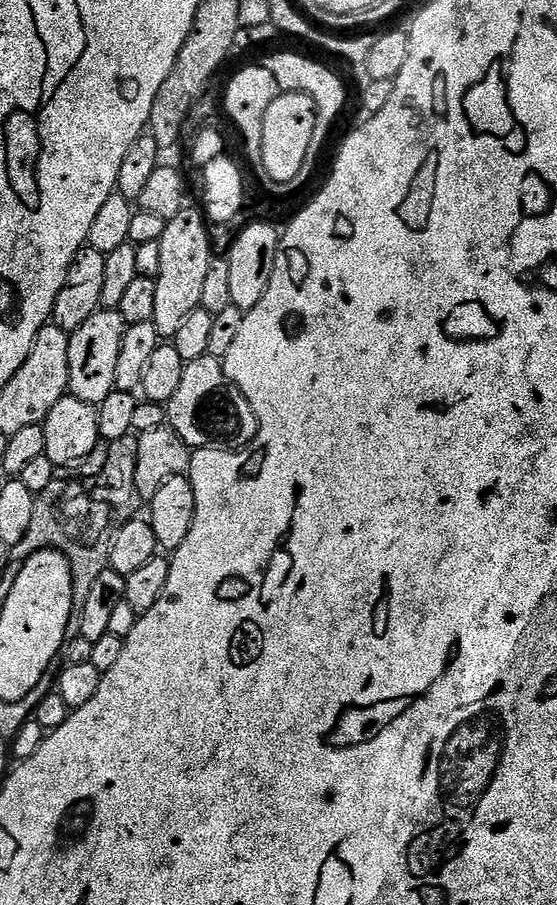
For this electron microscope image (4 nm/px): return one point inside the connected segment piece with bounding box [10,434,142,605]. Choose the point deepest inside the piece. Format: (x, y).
(84, 524)

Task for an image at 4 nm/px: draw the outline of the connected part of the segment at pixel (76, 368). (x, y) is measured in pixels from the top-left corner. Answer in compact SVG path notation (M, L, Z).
M118 310L95 312L78 330L69 335L70 374L68 392L82 402L99 406L110 393L116 391L114 369L118 366L118 350L122 350L122 338L126 325Z

